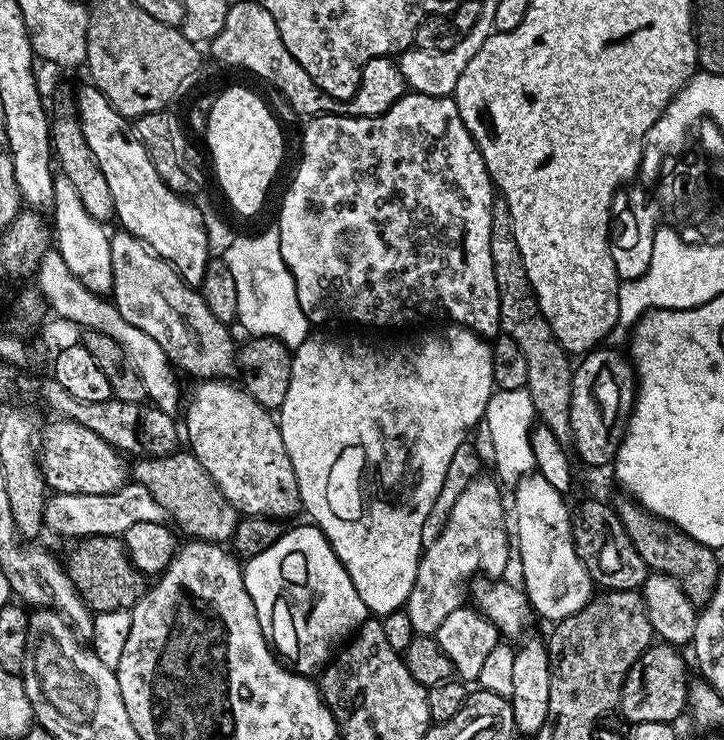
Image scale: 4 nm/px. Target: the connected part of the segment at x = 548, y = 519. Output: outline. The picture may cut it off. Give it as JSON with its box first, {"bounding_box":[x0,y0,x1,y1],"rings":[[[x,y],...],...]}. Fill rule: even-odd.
{"bounding_box":[510,471,594,622],"rings":[[[533,471],[514,485],[516,497],[510,508],[516,511],[514,544],[520,547],[520,572],[524,575],[522,588],[527,593],[531,611],[547,622],[557,622],[578,614],[594,595],[594,585],[586,566],[578,558],[572,537],[572,512],[565,493],[554,490],[542,474]]]}

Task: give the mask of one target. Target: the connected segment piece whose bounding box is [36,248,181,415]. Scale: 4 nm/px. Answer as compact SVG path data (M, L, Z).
M55 248L49 249L40 259L40 263L36 267L37 274L37 291L49 309L51 311L53 309L59 315L57 316L59 319L76 324L85 331L98 332L114 338L122 346L126 356L130 358L131 365L138 370L145 395L151 400L151 403L163 410L164 413L175 415L179 411L181 407L180 386L173 372L175 369L168 359L168 355L162 350L162 346L159 346L158 342L150 337L150 334L145 334L136 326L132 326L130 322L126 322L112 301L94 295L92 291L87 290L86 286L83 286L82 282L70 273L68 265Z

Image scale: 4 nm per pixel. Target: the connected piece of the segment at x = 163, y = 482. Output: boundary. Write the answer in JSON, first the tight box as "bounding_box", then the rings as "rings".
{"bounding_box":[130,450,242,546],"rings":[[[177,450],[162,458],[137,459],[131,465],[130,472],[135,483],[146,486],[146,490],[154,494],[154,502],[164,508],[171,523],[181,533],[184,531],[185,537],[221,546],[231,541],[236,524],[242,519],[241,513],[228,501],[226,494],[218,490],[214,478],[206,474],[206,466],[202,466],[191,451]]]}

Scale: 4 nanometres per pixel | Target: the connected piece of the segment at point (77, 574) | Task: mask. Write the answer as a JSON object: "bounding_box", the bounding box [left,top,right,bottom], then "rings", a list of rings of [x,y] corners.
{"bounding_box":[66,536,146,613],"rings":[[[89,536],[66,558],[66,567],[78,594],[93,613],[109,612],[119,608],[131,609],[146,591],[146,578],[132,565],[132,560],[119,536]]]}

